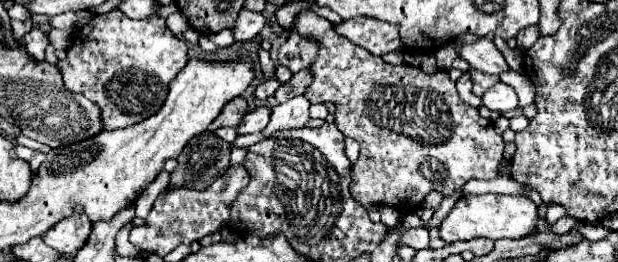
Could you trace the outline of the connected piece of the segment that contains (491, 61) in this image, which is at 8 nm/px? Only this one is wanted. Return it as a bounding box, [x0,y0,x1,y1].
[459,38,509,74]

